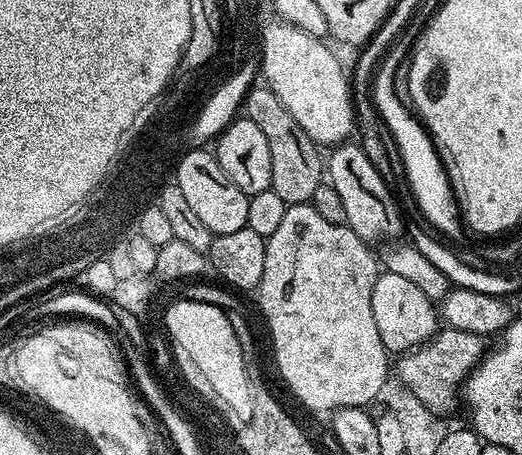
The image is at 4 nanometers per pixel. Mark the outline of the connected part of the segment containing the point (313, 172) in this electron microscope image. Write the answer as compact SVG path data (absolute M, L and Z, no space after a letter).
M265 86L251 87L246 93L244 116L245 119L256 122L268 142L268 158L272 158L269 189L275 191L287 206L311 203L316 190L324 182L324 156L318 153L321 152L319 145L308 138L308 134L304 134L304 126L300 126L300 122L296 122L296 118L288 114L284 102L280 102L274 91Z

